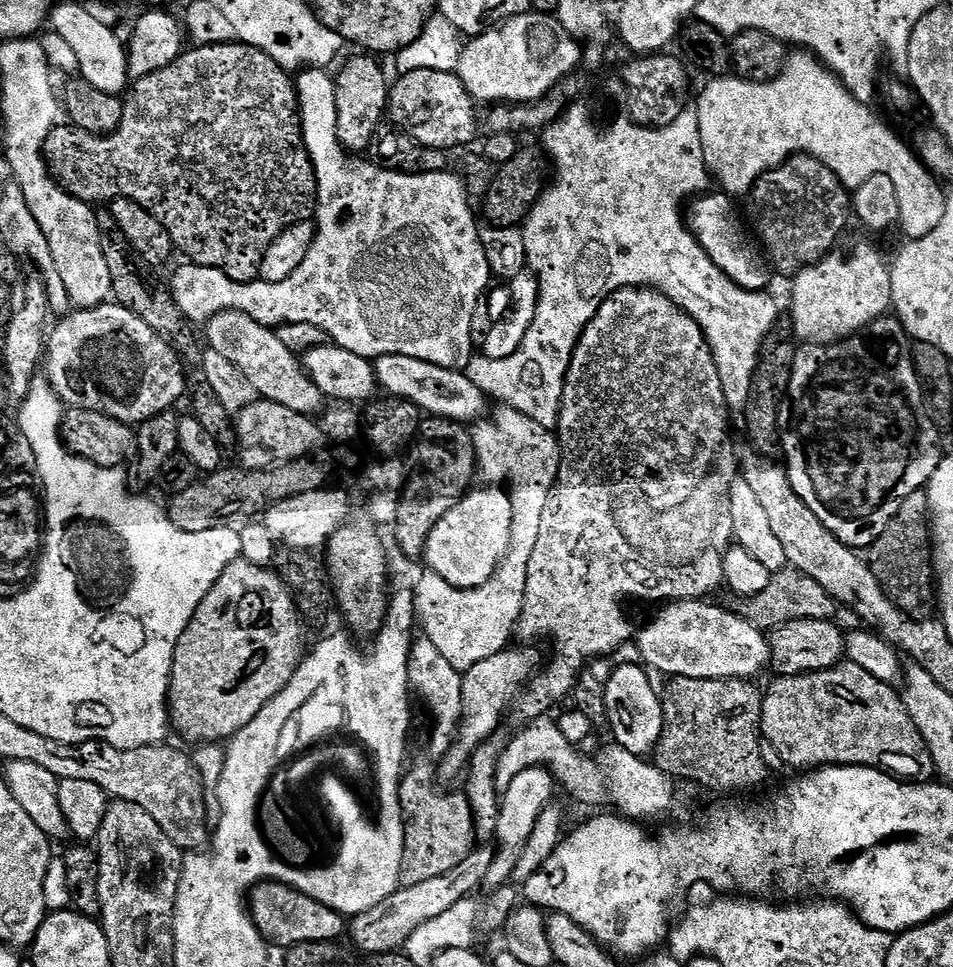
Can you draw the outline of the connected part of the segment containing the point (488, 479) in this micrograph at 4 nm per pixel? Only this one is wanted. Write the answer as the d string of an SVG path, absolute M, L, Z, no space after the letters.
M508 405L497 409L492 420L479 421L470 435L479 481L486 486L510 484L511 532L508 550L497 565L496 572L477 588L455 588L429 571L425 571L424 577L414 584L416 618L419 627L424 627L423 635L434 642L439 653L461 674L468 672L470 666L478 666L478 662L486 662L486 658L504 651L509 647L511 640L508 639L513 639L526 590L530 554L534 554L542 513L560 472L559 437L551 429L539 426L538 422Z

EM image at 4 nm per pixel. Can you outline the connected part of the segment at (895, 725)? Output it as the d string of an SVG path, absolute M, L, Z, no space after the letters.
M841 662L821 672L781 676L773 681L760 701L760 730L767 747L769 744L776 751L782 763L800 768L796 770L861 764L864 768L879 768L908 782L924 782L931 777L928 775L933 775L932 755L924 744L922 734L918 734L901 693L895 687L866 674L862 666Z

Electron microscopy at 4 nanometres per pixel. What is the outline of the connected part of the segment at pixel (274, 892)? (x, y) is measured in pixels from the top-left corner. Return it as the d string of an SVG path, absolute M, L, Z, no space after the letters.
M263 881L255 884L248 894L248 900L252 921L273 947L282 946L281 949L287 950L310 941L333 943L341 939L342 934L345 935L346 920L341 913L280 882Z

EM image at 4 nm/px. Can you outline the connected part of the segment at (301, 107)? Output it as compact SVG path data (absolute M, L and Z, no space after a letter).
M309 67L307 70L301 71L294 80L296 103L300 114L300 131L307 141L308 157L312 159L312 169L316 175L316 211L314 213L316 236L312 239L312 245L304 261L298 266L298 270L294 270L294 274L290 274L290 278L286 278L282 282L267 284L264 280L257 278L250 283L242 283L234 282L217 268L207 268L201 264L184 262L184 265L173 274L172 282L170 281L173 301L188 322L194 322L194 320L207 322L210 317L226 310L238 310L247 317L253 318L260 325L271 328L277 328L290 322L310 322L310 326L318 326L318 330L322 330L325 337L337 348L345 348L365 358L375 358L386 354L406 354L406 358L418 358L422 362L430 362L434 366L457 370L467 369L468 363L474 359L472 319L476 316L480 295L487 290L488 280L493 279L491 268L487 265L486 252L479 240L478 221L476 222L476 216L472 213L471 202L473 203L473 201L470 199L470 194L464 188L460 177L451 170L436 173L393 172L390 169L380 168L367 158L357 158L345 151L339 142L338 134L334 131L338 126L338 110L335 109L336 81L331 75L328 77L328 74L323 68Z

